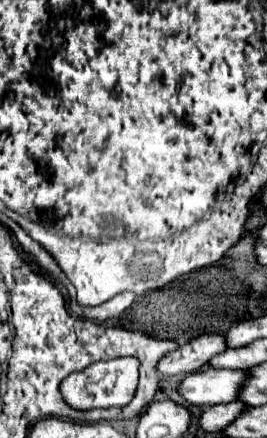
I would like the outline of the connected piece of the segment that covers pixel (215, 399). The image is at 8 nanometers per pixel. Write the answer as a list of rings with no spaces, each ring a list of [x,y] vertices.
[[[206,367],[198,373],[190,373],[180,385],[178,393],[190,405],[216,405],[230,403],[240,391],[240,383],[244,383],[244,371],[232,369],[212,369]]]

